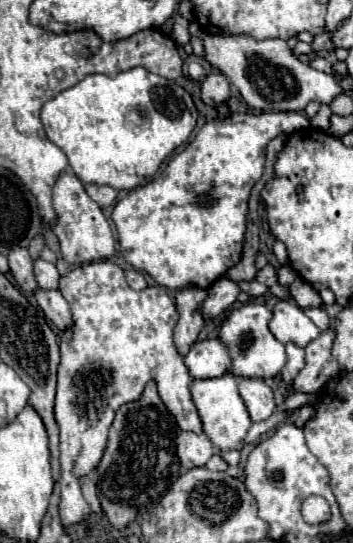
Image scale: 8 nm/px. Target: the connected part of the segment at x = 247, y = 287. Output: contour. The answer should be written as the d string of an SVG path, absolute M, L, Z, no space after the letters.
M258 281L240 283L240 289L242 289L242 291L246 291L246 293L250 293L252 297L260 297L260 295L264 295L264 293L268 293L268 291L270 291L266 285L262 285L262 283L258 283Z

